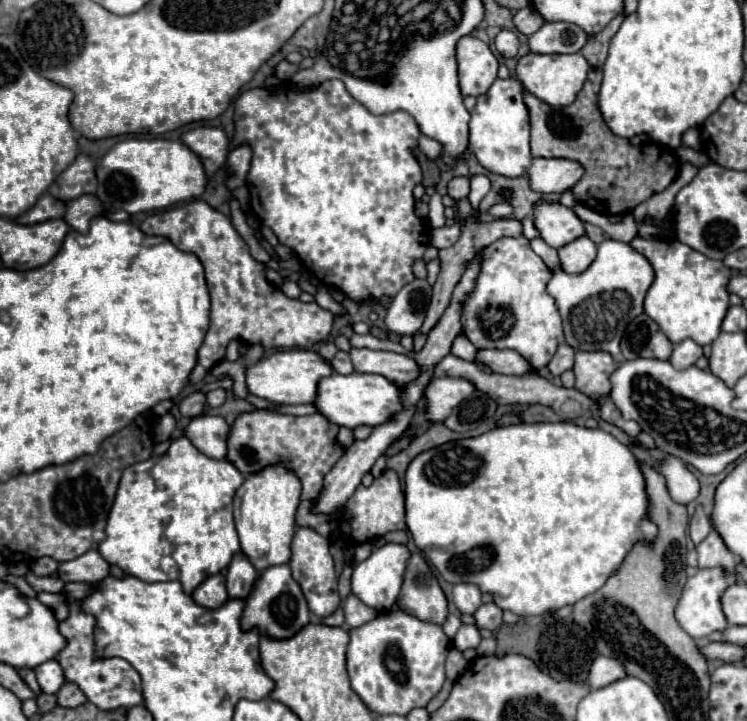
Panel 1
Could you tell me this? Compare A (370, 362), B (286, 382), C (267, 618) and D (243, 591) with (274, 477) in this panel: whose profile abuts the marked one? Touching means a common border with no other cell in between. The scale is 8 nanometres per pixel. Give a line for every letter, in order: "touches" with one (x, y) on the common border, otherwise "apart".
A: apart
B: apart
C: touches (272, 566)
D: touches (249, 562)

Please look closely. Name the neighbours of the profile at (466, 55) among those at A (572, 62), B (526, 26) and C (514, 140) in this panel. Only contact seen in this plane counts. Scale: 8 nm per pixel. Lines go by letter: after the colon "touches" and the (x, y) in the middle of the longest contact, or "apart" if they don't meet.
A: apart
B: apart
C: touches (487, 89)

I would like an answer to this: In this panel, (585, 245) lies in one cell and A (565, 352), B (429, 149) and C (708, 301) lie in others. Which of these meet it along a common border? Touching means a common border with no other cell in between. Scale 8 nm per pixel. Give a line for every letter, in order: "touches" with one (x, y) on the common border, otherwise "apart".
A: apart
B: apart
C: apart

